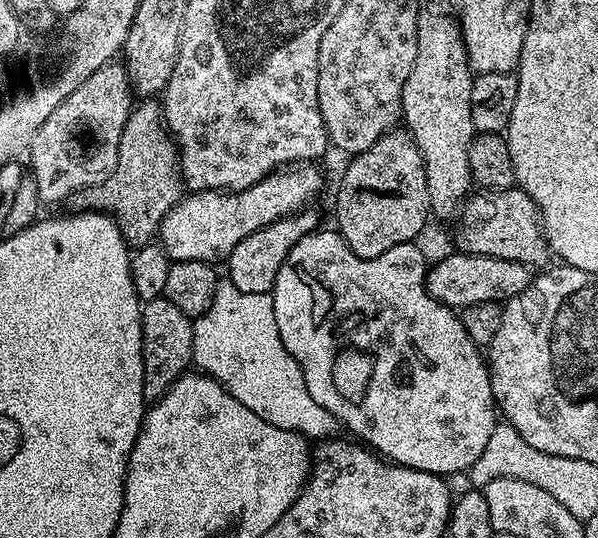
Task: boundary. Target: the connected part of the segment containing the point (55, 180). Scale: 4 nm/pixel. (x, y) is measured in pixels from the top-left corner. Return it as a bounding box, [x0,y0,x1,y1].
[30,63,134,202]

